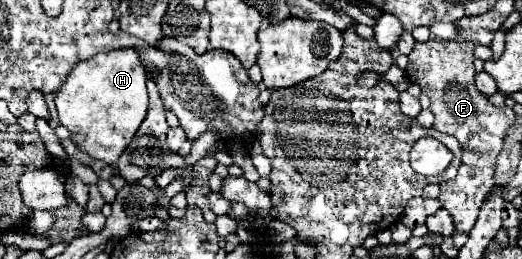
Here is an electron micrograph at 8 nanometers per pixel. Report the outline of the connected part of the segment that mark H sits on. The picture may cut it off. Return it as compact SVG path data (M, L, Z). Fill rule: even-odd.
M126 47L76 63L56 97L56 109L60 123L70 129L70 139L82 151L108 165L116 163L148 111L146 71L138 51Z

